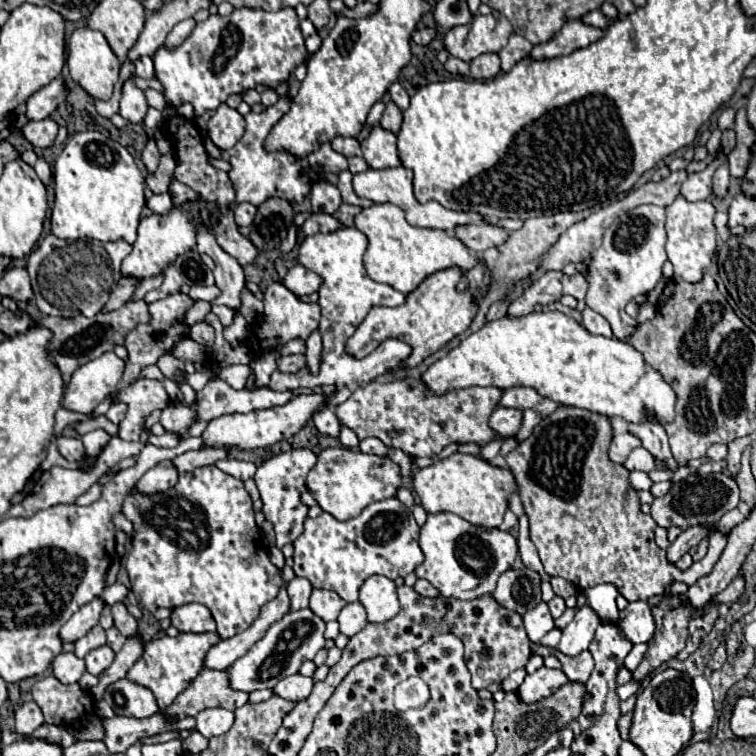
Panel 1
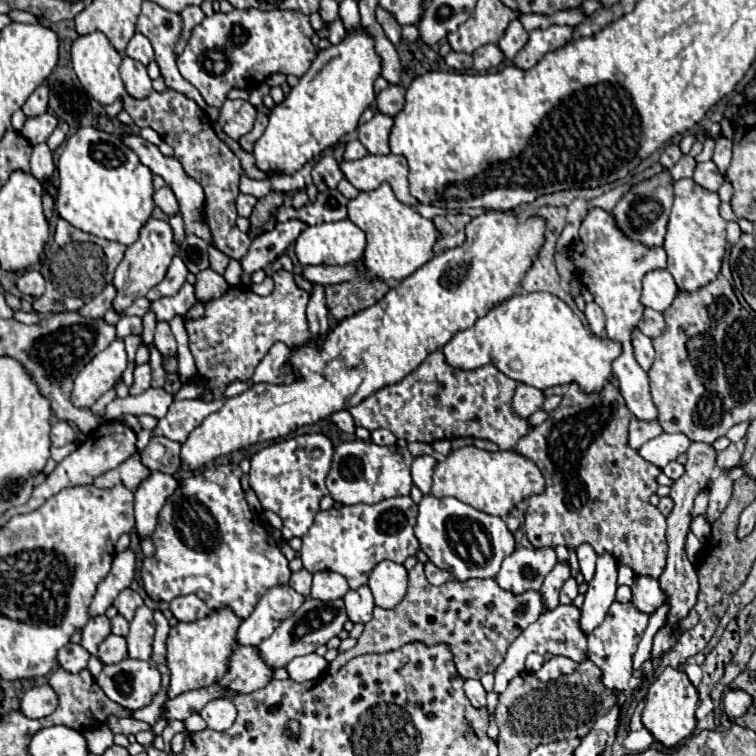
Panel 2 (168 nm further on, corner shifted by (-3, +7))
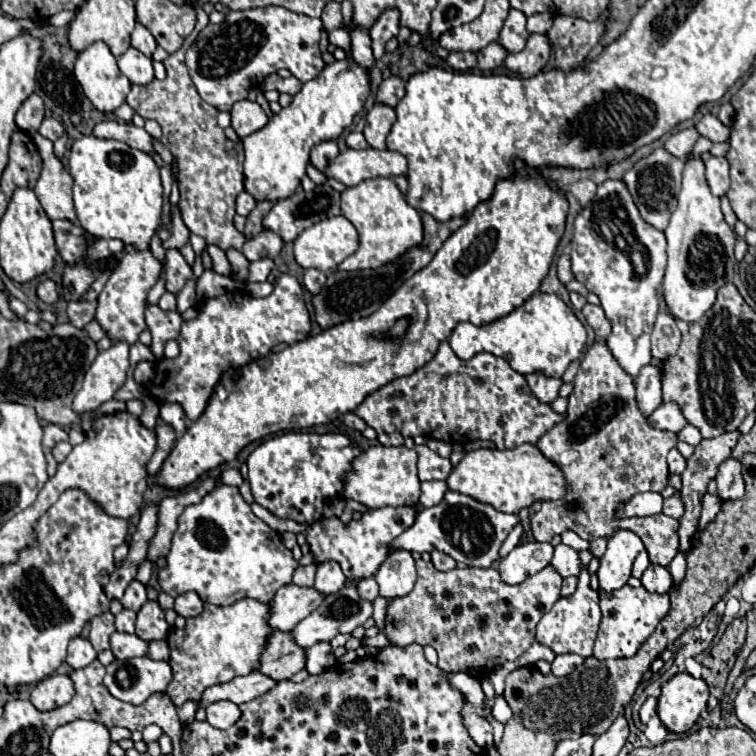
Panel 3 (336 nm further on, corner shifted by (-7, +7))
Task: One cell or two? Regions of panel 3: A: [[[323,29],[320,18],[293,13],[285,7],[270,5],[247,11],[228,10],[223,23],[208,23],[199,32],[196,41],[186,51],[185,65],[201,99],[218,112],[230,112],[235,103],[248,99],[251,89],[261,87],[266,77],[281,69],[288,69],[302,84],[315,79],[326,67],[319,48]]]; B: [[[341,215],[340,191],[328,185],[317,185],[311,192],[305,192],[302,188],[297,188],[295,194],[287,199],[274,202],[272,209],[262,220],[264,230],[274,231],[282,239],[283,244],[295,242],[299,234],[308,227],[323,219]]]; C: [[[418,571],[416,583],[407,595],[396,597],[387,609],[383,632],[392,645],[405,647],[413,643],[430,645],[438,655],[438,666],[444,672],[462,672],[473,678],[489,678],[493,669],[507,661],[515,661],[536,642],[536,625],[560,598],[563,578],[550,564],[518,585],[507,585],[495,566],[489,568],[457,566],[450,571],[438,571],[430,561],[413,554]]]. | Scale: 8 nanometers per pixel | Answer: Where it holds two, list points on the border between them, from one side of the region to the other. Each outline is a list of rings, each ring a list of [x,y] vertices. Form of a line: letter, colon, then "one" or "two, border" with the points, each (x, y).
A: one
B: one
C: one

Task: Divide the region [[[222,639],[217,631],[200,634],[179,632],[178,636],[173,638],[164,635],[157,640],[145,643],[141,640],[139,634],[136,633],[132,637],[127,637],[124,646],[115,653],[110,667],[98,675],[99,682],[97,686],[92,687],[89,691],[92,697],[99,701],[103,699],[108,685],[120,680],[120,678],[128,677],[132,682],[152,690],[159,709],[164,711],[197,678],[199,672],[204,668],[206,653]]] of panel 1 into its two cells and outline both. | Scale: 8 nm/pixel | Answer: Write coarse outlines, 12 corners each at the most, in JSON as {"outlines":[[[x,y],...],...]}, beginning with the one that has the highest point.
{"outlines":[[[217,631],[145,643],[132,682],[164,711],[197,678]],[[139,634],[127,637],[107,670],[89,691],[103,699],[108,685],[127,677],[144,652]]]}

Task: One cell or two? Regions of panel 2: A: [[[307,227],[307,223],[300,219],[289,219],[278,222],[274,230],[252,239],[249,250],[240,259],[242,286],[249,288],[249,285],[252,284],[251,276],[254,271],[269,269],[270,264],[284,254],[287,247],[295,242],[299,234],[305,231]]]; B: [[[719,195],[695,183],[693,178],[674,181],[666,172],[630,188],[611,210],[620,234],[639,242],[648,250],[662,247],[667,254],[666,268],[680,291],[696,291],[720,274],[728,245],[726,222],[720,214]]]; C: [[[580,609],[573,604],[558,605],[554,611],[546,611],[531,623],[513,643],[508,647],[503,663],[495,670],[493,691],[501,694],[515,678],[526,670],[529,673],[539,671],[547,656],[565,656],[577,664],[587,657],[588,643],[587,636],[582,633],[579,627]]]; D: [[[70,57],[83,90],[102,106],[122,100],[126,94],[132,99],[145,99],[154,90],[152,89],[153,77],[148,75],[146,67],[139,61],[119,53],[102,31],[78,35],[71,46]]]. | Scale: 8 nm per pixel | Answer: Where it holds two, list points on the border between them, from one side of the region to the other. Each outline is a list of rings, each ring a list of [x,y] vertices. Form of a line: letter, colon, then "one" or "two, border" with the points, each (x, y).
A: one
B: two, border (674, 181), (672, 184), (673, 200), (668, 214), (666, 233), (662, 246)
C: two, border (546, 657), (538, 652), (532, 652), (524, 660), (525, 669)
D: two, border (123, 55), (120, 62), (119, 76), (126, 93)

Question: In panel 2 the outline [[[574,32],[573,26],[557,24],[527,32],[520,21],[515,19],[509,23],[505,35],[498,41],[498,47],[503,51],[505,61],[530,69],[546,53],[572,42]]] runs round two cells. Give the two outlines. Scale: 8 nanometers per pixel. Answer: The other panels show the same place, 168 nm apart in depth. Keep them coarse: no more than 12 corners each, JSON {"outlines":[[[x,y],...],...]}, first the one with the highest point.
{"outlines":[[[515,19],[498,41],[510,62],[529,42],[530,32]],[[570,25],[530,32],[529,42],[510,63],[530,69],[546,53],[573,40]]]}

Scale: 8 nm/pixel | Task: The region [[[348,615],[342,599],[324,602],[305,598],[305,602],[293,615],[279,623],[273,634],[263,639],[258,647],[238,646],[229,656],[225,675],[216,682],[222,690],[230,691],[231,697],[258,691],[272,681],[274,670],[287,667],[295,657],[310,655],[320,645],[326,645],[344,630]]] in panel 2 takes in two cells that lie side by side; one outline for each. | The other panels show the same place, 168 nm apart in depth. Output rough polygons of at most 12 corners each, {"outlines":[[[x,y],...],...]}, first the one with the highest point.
{"outlines":[[[305,598],[256,651],[268,670],[344,630],[342,599]],[[238,646],[216,682],[231,697],[268,685],[268,670],[255,647]]]}

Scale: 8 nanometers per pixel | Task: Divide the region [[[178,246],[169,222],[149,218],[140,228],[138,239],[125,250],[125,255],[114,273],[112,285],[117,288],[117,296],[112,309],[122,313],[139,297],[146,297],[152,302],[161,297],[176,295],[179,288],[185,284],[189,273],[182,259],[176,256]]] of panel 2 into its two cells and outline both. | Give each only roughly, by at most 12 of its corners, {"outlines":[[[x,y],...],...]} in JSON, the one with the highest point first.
{"outlines":[[[149,218],[114,273],[122,313],[161,283],[178,246]],[[173,257],[165,278],[148,291],[152,302],[176,295],[189,270]]]}

